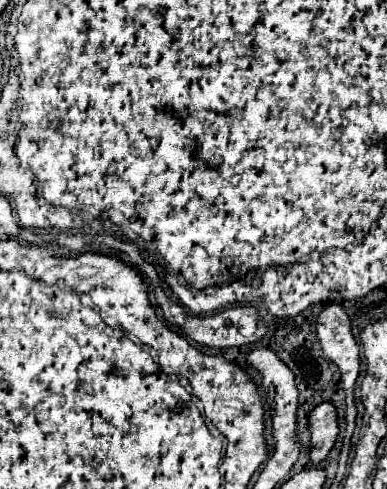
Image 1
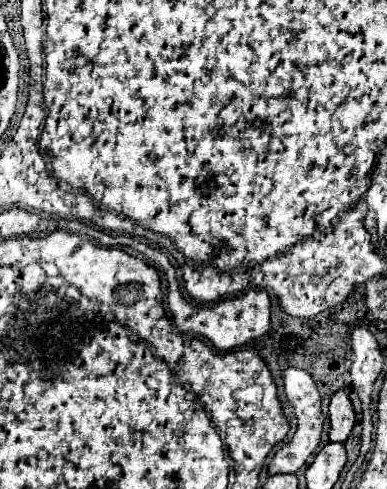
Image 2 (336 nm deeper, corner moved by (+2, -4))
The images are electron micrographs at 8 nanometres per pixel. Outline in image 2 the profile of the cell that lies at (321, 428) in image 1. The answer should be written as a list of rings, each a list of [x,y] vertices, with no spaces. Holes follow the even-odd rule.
[[[338,389],[330,401],[330,441],[346,441],[356,421],[352,401],[344,389]]]

